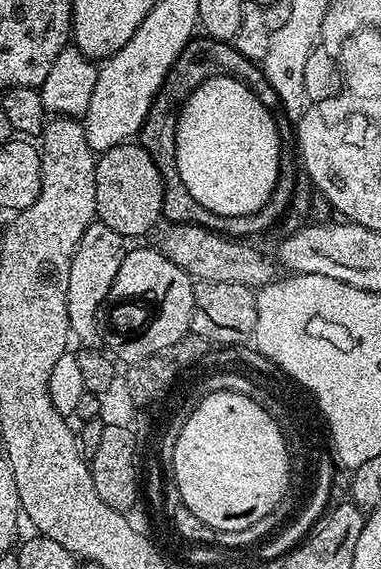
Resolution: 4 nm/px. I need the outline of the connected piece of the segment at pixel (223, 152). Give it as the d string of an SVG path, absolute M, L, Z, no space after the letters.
M217 73L212 77L202 81L197 88L184 96L185 104L181 107L181 113L176 116L177 121L177 165L179 177L183 179L187 190L195 197L203 209L211 209L211 213L219 213L227 217L239 217L240 215L250 215L255 213L264 203L269 200L271 193L277 184L277 176L281 173L281 134L277 132L277 126L273 120L273 112L268 111L260 103L258 97L253 92L253 88L231 74Z

